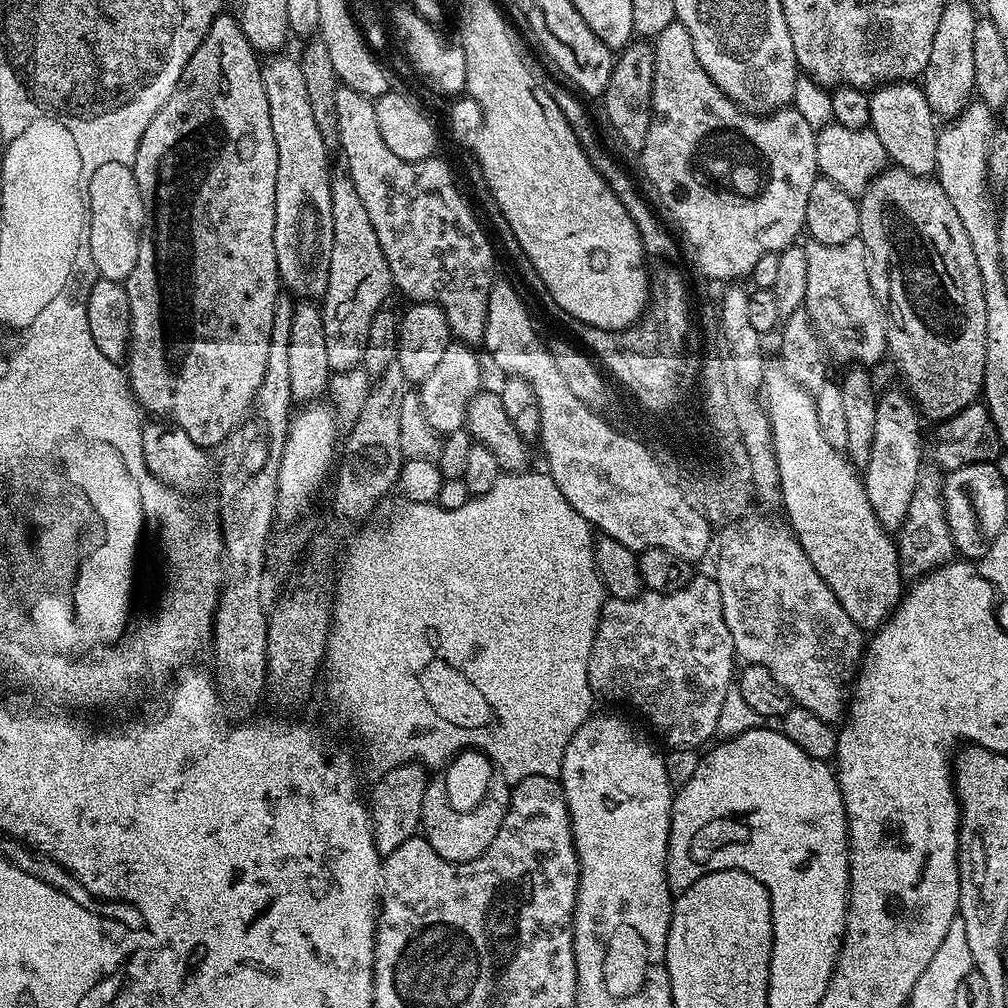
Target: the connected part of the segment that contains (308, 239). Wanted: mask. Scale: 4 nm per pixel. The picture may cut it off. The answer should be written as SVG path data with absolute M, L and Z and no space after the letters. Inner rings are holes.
M269 55L260 66L262 86L270 102L270 130L274 130L274 142L278 146L278 182L274 182L274 250L281 285L296 298L320 298L328 285L330 246L334 242L334 216L330 214L333 175L328 172L330 150L326 142L322 142L322 133L314 122L300 61L284 55Z

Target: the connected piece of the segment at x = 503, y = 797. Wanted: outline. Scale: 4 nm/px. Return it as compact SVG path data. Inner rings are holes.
M442 772L431 775L426 793L422 798L422 818L420 819L422 834L437 851L438 856L447 861L466 862L480 857L487 846L494 840L498 829L505 821L512 797L512 784L499 772L493 773L486 795L474 810L462 812L454 810L446 797L445 776Z

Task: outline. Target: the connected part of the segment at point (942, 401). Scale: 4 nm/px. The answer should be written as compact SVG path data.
M897 166L885 167L866 186L866 190L858 197L860 206L860 234L859 239L868 251L868 273L870 286L874 294L880 299L884 308L884 315L888 321L888 350L887 355L896 359L896 368L904 379L911 401L916 405L921 417L928 416L935 422L949 420L957 416L966 406L977 403L984 391L984 371L986 370L986 294L982 290L982 274L978 274L978 258L970 246L970 238L966 238L966 226L962 226L962 218L954 211L950 198L942 190L939 180L929 176L919 176Z

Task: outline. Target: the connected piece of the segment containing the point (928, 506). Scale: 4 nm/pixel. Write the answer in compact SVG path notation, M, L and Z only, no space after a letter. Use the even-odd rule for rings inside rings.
M925 467L921 471L914 486L914 495L910 498L910 510L906 510L906 522L900 528L896 540L900 574L908 582L915 582L927 572L933 572L954 554L952 535L944 509L944 476L935 467L932 468Z

